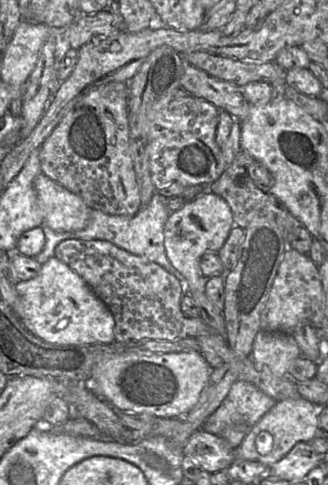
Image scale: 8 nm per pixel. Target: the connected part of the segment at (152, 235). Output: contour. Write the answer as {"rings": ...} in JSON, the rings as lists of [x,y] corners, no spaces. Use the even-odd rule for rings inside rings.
{"rings":[[[155,194],[151,201],[142,207],[136,214],[131,216],[107,215],[99,210],[91,209],[90,222],[86,228],[76,232],[55,232],[42,225],[46,243],[43,250],[34,257],[36,261],[43,264],[52,257],[55,257],[55,248],[63,241],[69,239],[95,239],[108,241],[115,246],[142,259],[156,263],[166,271],[174,275],[181,283],[183,293],[189,292],[187,280],[177,271],[167,257],[164,246],[164,228],[171,215],[168,209],[169,198]]]}

